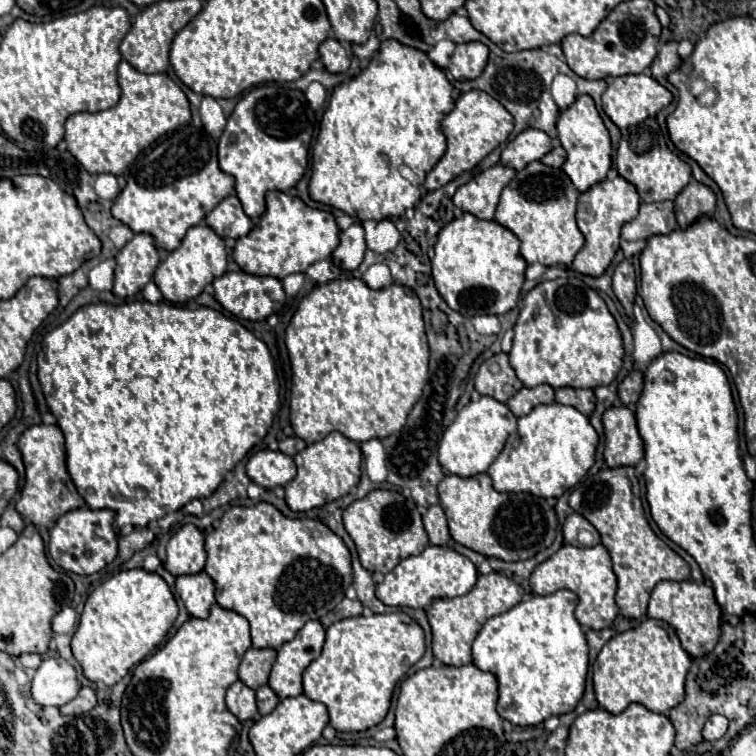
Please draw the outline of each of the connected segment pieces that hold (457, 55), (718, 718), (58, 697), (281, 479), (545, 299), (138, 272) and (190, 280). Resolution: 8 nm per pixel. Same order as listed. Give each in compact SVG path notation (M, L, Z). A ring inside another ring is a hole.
M462 43L456 45L450 63L448 63L448 71L452 73L452 77L456 81L470 81L476 79L488 61L488 47L482 43Z
M712 715L712 717L706 721L702 735L704 735L706 741L716 741L716 739L720 739L726 731L728 731L728 719L726 719L724 715Z
M48 657L36 669L32 679L32 699L38 705L54 705L62 707L76 697L80 683L76 679L76 671L62 657Z
M258 451L246 463L246 475L264 489L286 485L296 475L292 457L280 451Z
M558 277L554 281L542 281L526 297L524 307L514 325L514 345L508 353L510 365L524 387L552 385L558 387L582 387L594 389L600 385L610 385L622 365L622 337L610 315L604 299L590 289L580 277Z
M146 233L134 235L134 239L116 255L112 293L122 299L138 295L152 279L158 261L160 257L154 247L154 239Z
M196 225L188 229L186 237L182 239L180 247L174 249L156 269L154 283L162 291L166 301L172 303L186 303L194 297L198 297L208 283L212 283L216 277L226 273L228 265L228 253L224 241L206 225Z

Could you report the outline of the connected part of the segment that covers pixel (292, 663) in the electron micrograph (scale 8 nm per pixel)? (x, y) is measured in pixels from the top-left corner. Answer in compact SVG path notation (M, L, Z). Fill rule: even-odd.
M308 621L292 641L278 649L268 685L280 699L302 693L302 673L320 655L324 633L326 631L318 621Z

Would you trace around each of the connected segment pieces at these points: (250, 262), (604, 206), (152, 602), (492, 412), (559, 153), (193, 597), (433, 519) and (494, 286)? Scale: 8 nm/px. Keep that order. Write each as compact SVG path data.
M282 191L266 193L266 211L256 227L236 241L232 259L246 273L258 277L284 279L292 273L304 273L312 263L328 259L338 245L338 225L334 215L322 209L304 205L298 197L290 197Z
M616 177L614 181L600 181L598 185L590 187L588 191L584 191L578 197L578 229L582 231L586 243L584 247L578 251L578 255L572 261L572 269L582 273L582 275L590 275L590 277L600 277L608 265L612 263L618 247L620 247L620 229L624 223L632 221L632 217L636 217L640 207L640 195L636 191L636 187L632 183L628 183L622 177Z
M144 569L120 571L98 585L86 599L78 629L72 637L72 653L86 679L92 683L116 685L162 643L176 617L178 605L162 577Z
M480 397L478 401L470 401L440 439L438 447L440 467L444 469L444 473L458 477L474 477L478 473L484 473L490 467L490 463L500 455L508 435L514 431L516 417L504 403L492 397Z
M556 147L556 149L552 149L550 153L546 153L540 161L542 161L544 165L548 165L548 167L560 167L560 165L564 163L564 159L566 159L564 149L562 149L562 147Z
M204 571L176 577L176 591L192 617L208 617L210 605L214 603L214 583Z
M430 505L426 515L422 517L424 521L424 529L428 533L430 545L448 545L450 541L450 533L448 533L448 525L446 525L446 515L442 511L440 505Z
M464 213L458 219L452 219L442 231L438 233L436 245L434 245L434 257L432 257L432 279L442 295L442 299L448 303L450 309L458 311L464 317L474 317L474 315L502 315L516 307L520 289L524 283L524 271L526 271L526 261L518 251L520 241L518 237L508 231L506 227L498 225L496 221L480 221L470 213Z

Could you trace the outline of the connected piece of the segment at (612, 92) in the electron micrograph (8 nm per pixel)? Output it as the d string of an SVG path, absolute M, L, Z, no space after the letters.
M624 75L624 77L616 77L608 89L602 95L602 109L604 113L612 119L612 123L618 129L626 129L630 125L636 125L648 117L654 117L660 109L664 109L668 103L672 101L672 93L662 87L656 79L648 77L648 75Z

